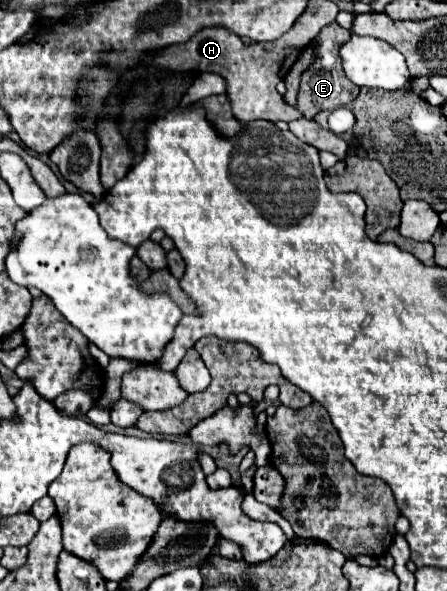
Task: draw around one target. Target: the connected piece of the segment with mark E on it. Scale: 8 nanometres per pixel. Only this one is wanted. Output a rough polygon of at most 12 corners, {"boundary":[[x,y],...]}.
{"boundary":[[336,22],[318,34],[316,60],[302,74],[298,110],[312,120],[352,102],[340,58],[350,30]]}

